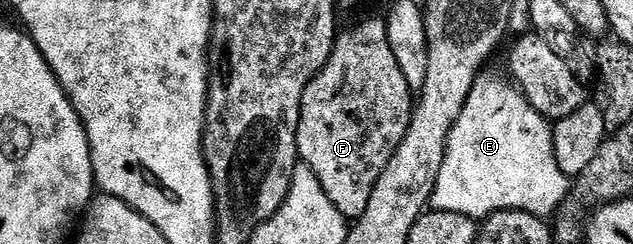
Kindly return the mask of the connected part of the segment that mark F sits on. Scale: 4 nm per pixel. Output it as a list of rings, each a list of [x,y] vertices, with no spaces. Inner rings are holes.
[[[383,18],[368,19],[361,27],[356,27],[353,31],[348,31],[339,36],[336,40],[335,47],[332,48],[332,56],[328,58],[328,63],[319,75],[313,79],[311,85],[306,89],[306,93],[302,97],[302,109],[300,110],[300,125],[296,130],[296,150],[299,158],[302,160],[303,166],[310,168],[318,177],[318,181],[322,185],[322,189],[326,193],[326,197],[330,197],[330,201],[334,201],[334,205],[343,213],[344,218],[349,221],[355,221],[360,218],[362,213],[366,213],[366,205],[370,205],[370,197],[374,193],[374,185],[382,177],[382,173],[386,169],[386,165],[390,165],[390,161],[394,157],[394,153],[402,145],[402,141],[406,137],[408,127],[412,124],[412,112],[414,110],[414,91],[412,95],[412,87],[408,84],[409,76],[400,68],[398,57],[394,53],[394,49],[388,44],[388,24]],[[337,87],[340,95],[344,99],[336,100],[336,95],[332,90]]]

